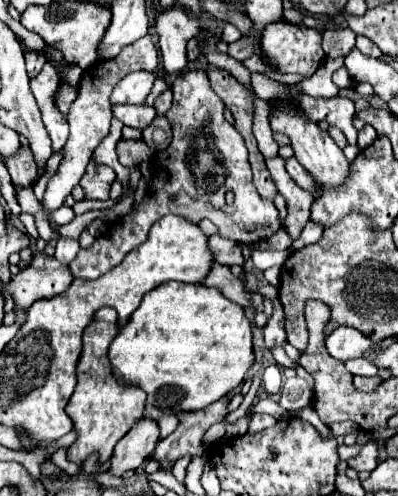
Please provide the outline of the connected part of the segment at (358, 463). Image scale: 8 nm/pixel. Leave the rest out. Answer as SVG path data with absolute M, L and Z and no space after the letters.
M368 440L366 446L354 456L348 460L348 466L354 468L354 470L368 470L372 472L376 466L378 466L378 450L376 450L376 442L374 440Z

